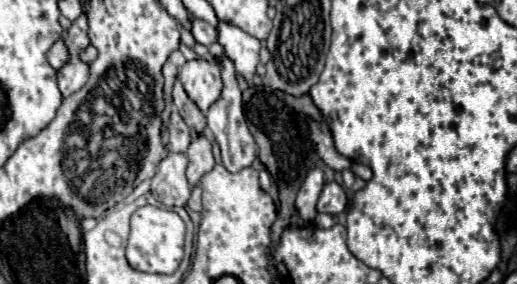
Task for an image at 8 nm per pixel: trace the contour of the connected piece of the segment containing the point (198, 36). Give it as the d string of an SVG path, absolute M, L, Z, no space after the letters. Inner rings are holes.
M192 17L192 35L194 35L194 39L196 39L198 43L202 43L202 45L206 45L206 47L218 41L218 31L216 31L216 27L212 27L210 23L206 23L206 21L202 21L202 19L196 19L196 17Z

